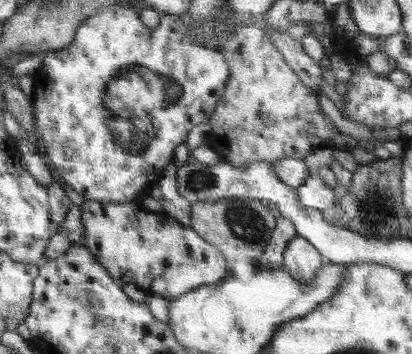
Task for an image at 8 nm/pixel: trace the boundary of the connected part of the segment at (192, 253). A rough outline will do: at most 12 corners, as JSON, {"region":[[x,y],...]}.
{"region":[[140,203],[80,206],[85,242],[115,281],[172,300],[227,275],[195,230]]}

